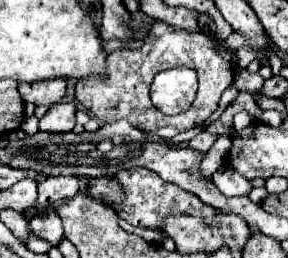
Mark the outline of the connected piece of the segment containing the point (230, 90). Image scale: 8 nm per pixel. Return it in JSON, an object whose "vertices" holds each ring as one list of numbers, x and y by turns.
{"vertices":[[233,83,223,92,220,102,219,102,218,109,216,110,216,112,214,112,212,114,212,116,210,118,207,118,205,120,205,122,203,123,203,126,206,127,206,126,210,125,212,122,219,119,221,117,221,115,223,114,223,112,225,111,228,103,233,101,233,99,235,99,237,94,238,94,238,89,236,88,235,84]]}

